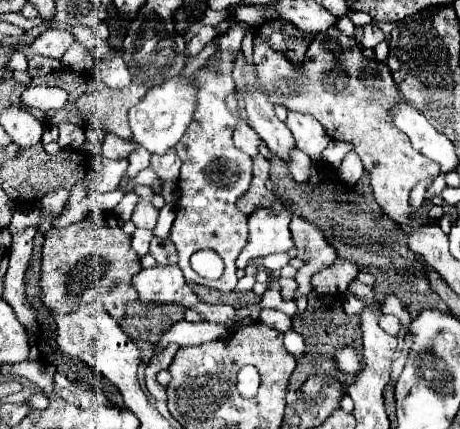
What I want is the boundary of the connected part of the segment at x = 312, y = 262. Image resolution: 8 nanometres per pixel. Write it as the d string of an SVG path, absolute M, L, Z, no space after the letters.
M300 217L292 219L290 233L292 233L294 245L298 251L296 257L304 261L304 267L300 267L296 273L296 281L298 281L296 295L304 295L304 293L312 291L310 277L320 269L330 267L338 259L338 255L336 255L334 247L326 241L322 231Z

